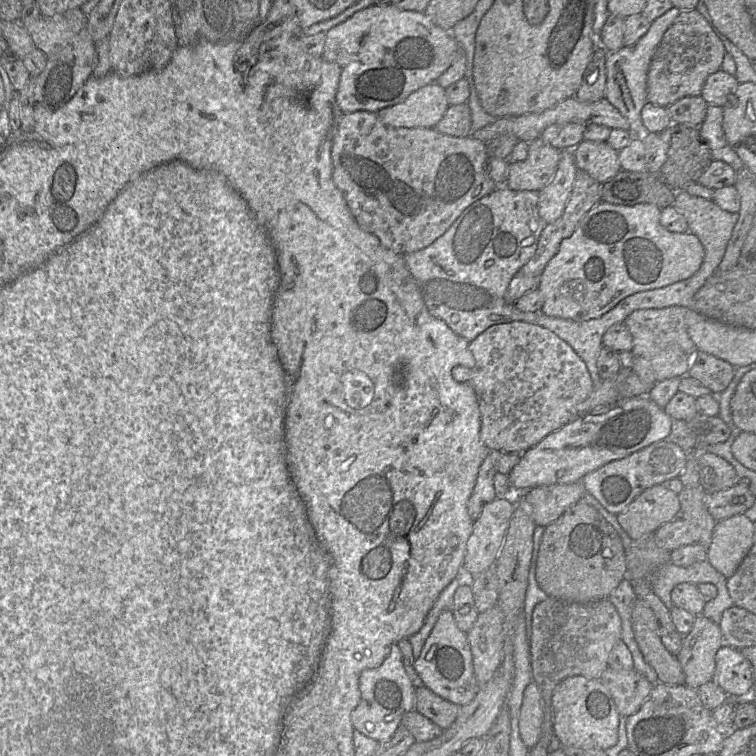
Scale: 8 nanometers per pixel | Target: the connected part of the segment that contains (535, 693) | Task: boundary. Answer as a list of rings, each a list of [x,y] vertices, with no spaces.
[[[532,680],[524,689],[519,712],[519,733],[529,748],[537,743],[543,722],[542,699],[536,683]]]

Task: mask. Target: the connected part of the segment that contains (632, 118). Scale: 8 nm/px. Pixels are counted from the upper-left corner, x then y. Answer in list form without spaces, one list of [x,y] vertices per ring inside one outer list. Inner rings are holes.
[[[674,6],[655,19],[648,31],[632,46],[623,46],[606,58],[605,99],[613,105],[630,123],[631,133],[635,137],[644,134],[641,111],[647,101],[647,74],[651,60],[659,46],[664,33],[672,25],[681,10]]]

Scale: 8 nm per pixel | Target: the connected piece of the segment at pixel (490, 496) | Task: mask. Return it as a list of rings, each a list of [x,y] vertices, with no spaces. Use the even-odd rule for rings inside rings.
[[[489,450],[482,462],[472,494],[467,502],[467,511],[472,520],[476,520],[482,513],[484,507],[492,502],[497,493],[494,487],[494,475],[500,456],[507,452]]]

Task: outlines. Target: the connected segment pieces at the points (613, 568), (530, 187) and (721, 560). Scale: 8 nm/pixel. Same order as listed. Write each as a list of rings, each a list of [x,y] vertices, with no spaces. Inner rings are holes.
[[[580,501],[544,528],[535,574],[549,597],[581,603],[608,598],[627,577],[623,541],[594,507]]]
[[[540,137],[529,143],[527,157],[519,162],[510,162],[504,186],[514,191],[537,191],[553,179],[561,158],[561,150],[545,143]]]
[[[743,514],[717,521],[707,546],[708,562],[731,577],[752,547],[753,533],[753,522]]]

